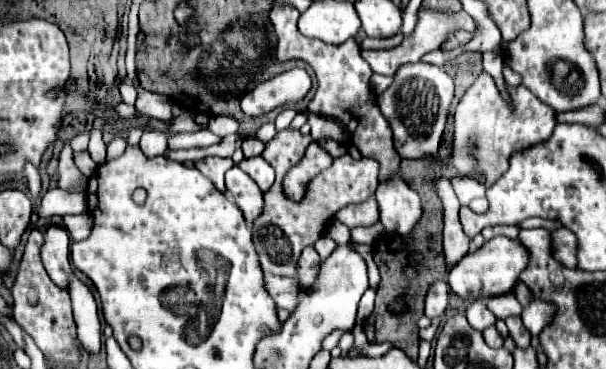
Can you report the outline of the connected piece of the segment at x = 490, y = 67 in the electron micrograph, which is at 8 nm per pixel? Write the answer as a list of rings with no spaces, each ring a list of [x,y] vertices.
[[[486,51],[486,53],[482,53],[482,63],[484,63],[484,71],[494,77],[494,81],[496,81],[500,93],[508,99],[506,89],[504,89],[504,77],[502,77],[502,69],[504,69],[502,57],[500,57],[496,51]]]

